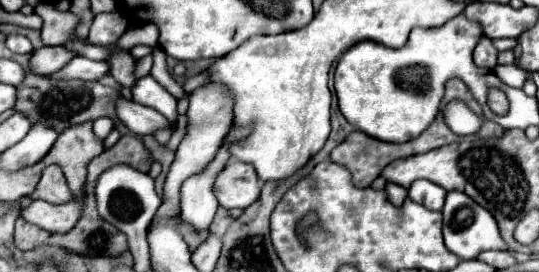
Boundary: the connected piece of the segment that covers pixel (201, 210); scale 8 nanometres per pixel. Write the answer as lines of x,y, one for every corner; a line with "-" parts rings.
222,146
210,164
206,168
206,174
198,174
198,178
190,178
186,186
182,186
182,212
180,218
184,224
192,228
192,232
200,234
206,232
212,224
212,218
218,210
218,202
212,194
212,184
214,184
214,174
230,160
230,154
226,146

